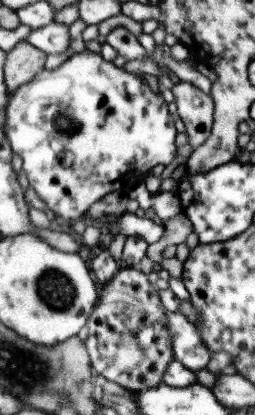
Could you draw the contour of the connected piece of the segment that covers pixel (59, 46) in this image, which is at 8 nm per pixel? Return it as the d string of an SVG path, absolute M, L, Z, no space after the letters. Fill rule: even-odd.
M51 21L41 28L33 29L25 41L49 54L61 54L69 48L72 41L70 26Z

